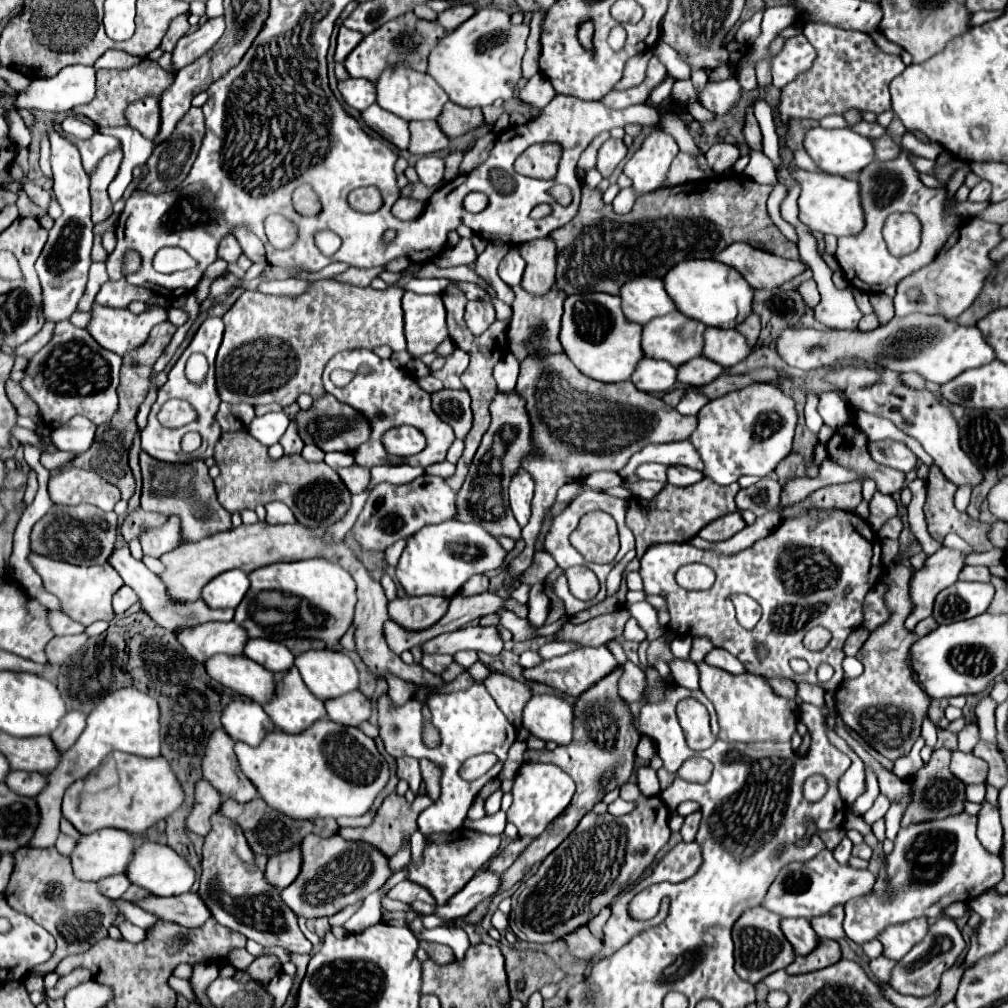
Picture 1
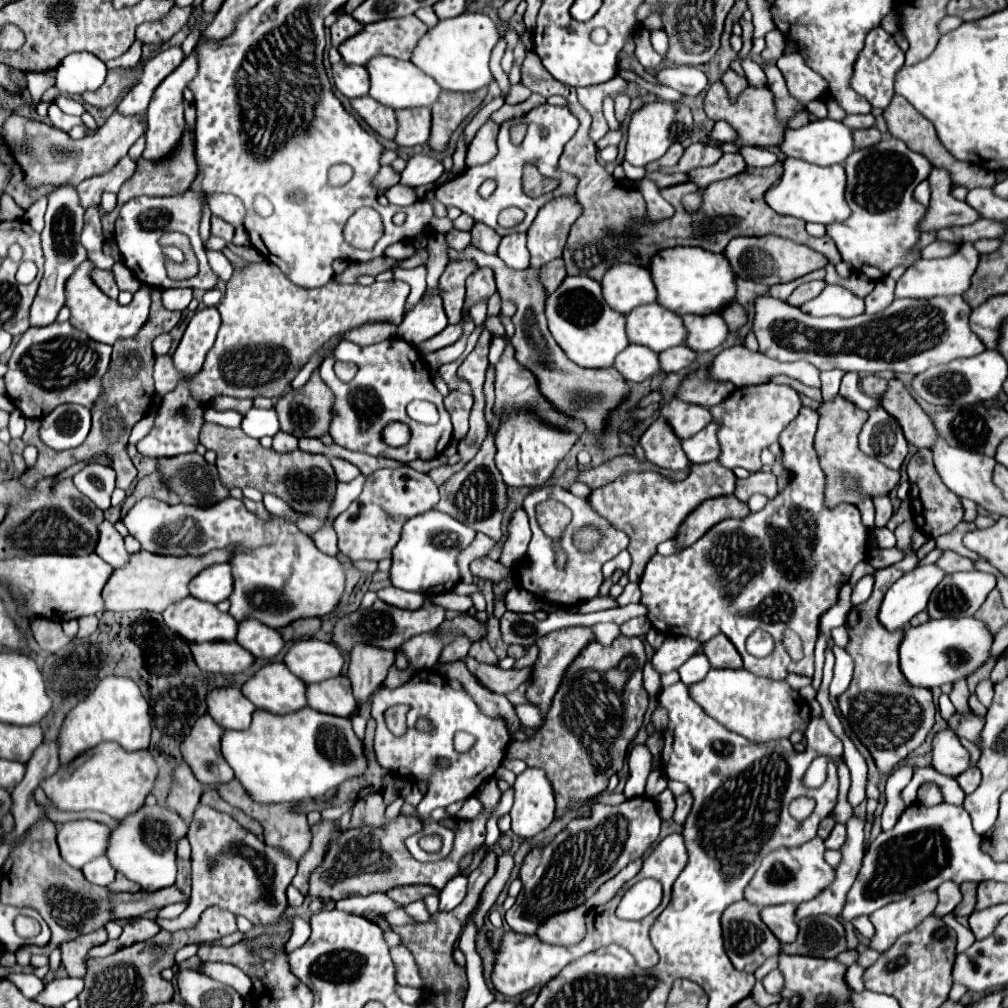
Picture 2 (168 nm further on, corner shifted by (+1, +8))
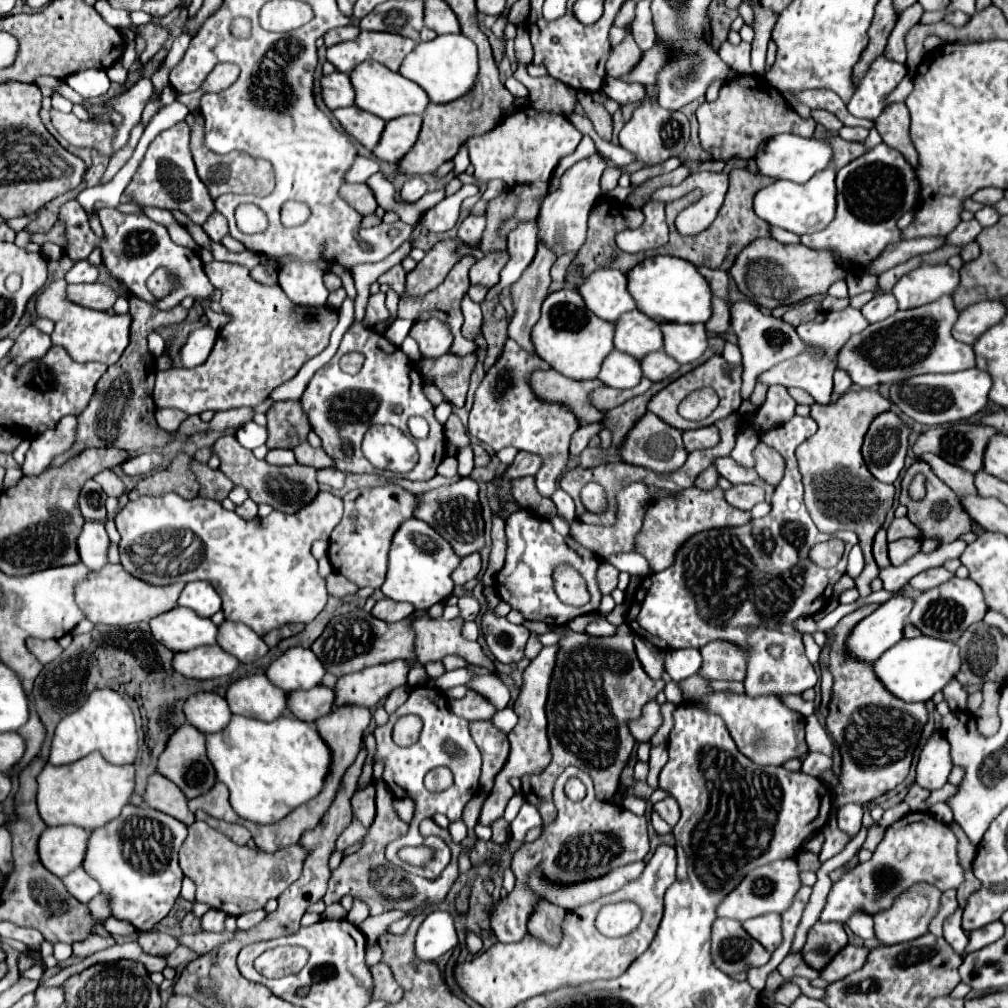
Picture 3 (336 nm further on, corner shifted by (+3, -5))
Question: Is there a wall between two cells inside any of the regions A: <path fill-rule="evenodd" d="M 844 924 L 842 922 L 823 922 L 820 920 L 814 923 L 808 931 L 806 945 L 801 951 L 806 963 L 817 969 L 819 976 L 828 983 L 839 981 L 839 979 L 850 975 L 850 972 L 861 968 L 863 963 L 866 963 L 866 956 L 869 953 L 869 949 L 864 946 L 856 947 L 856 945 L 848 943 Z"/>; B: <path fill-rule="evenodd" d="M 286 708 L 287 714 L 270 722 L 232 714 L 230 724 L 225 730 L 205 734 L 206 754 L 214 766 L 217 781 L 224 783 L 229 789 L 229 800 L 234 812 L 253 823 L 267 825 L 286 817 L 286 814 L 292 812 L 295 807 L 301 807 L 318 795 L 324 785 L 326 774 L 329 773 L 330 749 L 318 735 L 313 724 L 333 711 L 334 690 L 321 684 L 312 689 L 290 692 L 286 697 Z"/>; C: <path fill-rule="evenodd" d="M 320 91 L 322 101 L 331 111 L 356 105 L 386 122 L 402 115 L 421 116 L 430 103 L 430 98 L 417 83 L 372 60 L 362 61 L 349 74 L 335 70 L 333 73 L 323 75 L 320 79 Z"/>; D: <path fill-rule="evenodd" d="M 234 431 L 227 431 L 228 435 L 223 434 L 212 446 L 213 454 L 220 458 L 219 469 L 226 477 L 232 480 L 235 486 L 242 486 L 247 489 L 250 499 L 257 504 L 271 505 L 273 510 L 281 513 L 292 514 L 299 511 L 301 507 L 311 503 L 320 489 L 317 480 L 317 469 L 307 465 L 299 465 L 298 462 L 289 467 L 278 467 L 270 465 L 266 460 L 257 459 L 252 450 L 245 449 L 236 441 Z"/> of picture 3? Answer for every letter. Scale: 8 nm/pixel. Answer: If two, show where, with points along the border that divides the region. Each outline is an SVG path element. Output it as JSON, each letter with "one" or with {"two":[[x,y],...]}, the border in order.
{"A":{"two":[[848,944],[833,957],[818,971]]},"B":{"two":[[288,713],[300,719],[312,725]]},"C":{"two":[[349,74],[348,77],[354,93],[353,102],[355,104]]},"D":"one"}

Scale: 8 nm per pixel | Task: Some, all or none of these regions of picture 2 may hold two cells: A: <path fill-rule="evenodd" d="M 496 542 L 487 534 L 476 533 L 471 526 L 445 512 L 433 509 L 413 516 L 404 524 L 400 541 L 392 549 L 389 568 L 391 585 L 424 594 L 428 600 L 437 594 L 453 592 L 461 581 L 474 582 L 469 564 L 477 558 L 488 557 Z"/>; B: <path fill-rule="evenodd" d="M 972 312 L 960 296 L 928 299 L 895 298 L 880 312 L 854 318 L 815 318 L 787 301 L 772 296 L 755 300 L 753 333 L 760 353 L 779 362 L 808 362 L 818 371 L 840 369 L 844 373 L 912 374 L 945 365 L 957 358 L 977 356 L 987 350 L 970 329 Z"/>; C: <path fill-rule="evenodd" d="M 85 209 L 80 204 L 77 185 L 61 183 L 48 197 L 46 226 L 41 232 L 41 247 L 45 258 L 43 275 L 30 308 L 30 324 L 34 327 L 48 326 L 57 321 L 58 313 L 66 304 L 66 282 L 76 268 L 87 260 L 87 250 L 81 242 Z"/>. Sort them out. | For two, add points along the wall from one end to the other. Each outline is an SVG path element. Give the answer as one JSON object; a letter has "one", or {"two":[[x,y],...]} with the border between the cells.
{"A":{"two":[[477,533],[473,537],[472,543],[458,556],[457,562],[461,580]]},"B":"one","C":"one"}

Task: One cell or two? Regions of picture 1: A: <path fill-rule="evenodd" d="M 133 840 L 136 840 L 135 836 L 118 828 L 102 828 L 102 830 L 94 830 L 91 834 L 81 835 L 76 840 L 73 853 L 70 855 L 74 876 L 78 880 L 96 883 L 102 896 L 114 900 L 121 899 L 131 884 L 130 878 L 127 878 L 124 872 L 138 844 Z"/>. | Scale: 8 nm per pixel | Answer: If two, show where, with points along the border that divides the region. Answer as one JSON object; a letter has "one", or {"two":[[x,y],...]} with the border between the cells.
{"A":{"two":[[123,873],[111,873],[102,877],[96,883]]}}

